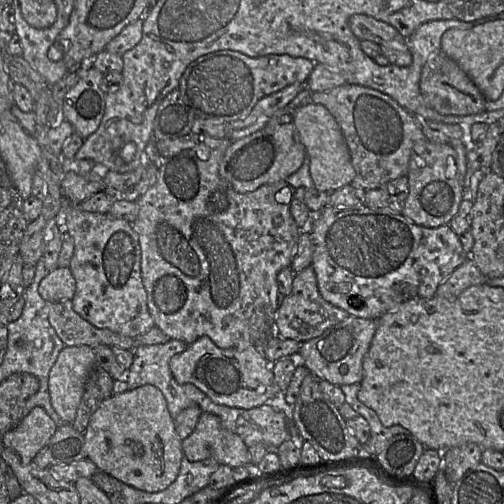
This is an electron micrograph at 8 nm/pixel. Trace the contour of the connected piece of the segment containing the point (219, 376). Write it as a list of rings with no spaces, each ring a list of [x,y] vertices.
[[[201,336],[183,352],[174,355],[169,360],[169,368],[177,383],[193,384],[214,403],[228,407],[248,410],[283,394],[275,383],[271,364],[254,345],[221,349],[208,336]]]

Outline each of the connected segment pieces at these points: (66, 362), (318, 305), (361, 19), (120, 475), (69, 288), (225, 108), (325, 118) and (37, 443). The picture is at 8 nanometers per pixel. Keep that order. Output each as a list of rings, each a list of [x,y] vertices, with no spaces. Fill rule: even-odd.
[[[80,345],[65,346],[51,368],[48,380],[50,401],[66,424],[75,420],[86,381],[95,366],[93,349]]]
[[[311,266],[295,274],[292,291],[279,305],[274,323],[274,334],[300,343],[319,337],[328,328],[343,321],[349,313],[323,299],[319,292],[316,273]]]
[[[355,14],[349,18],[349,27],[359,40],[368,40],[378,45],[389,41],[406,44],[406,39],[391,25],[364,14]]]
[[[152,385],[112,394],[92,414],[84,434],[86,459],[111,477],[145,492],[159,492],[176,479],[184,457],[167,402]]]
[[[57,267],[41,280],[38,292],[47,302],[72,300],[76,282],[69,267]]]
[[[221,50],[191,62],[177,89],[194,109],[197,118],[230,123],[244,119],[261,98],[288,85],[305,85],[314,65],[311,60],[302,57],[266,55],[251,58],[237,51]]]
[[[308,103],[293,112],[294,139],[301,142],[309,157],[310,175],[315,189],[322,192],[333,192],[350,185],[355,177],[351,156],[344,135],[335,118],[321,104]]]
[[[42,407],[33,408],[11,430],[2,435],[4,447],[15,451],[24,464],[30,463],[58,429]]]

